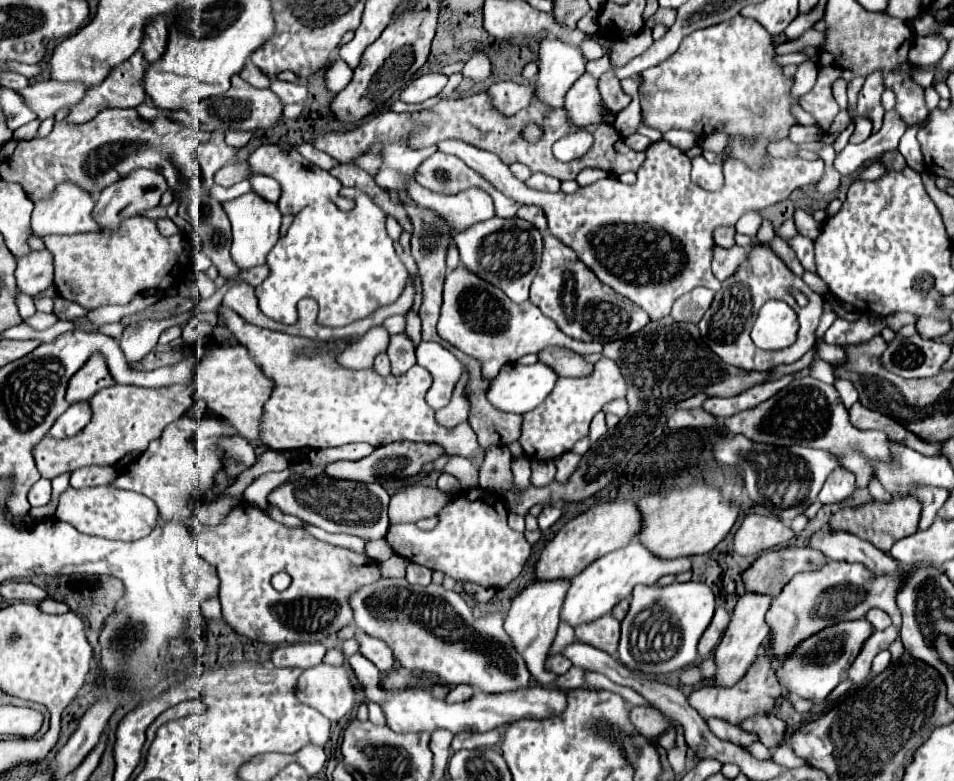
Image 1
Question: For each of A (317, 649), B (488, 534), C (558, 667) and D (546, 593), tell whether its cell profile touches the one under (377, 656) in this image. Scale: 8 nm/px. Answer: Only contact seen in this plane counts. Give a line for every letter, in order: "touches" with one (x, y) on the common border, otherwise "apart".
A: apart
B: apart
C: apart
D: apart

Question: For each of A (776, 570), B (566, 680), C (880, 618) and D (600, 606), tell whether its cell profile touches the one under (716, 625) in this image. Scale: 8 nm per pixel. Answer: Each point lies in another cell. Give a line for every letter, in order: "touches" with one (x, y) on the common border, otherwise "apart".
A: apart
B: apart
C: apart
D: apart

